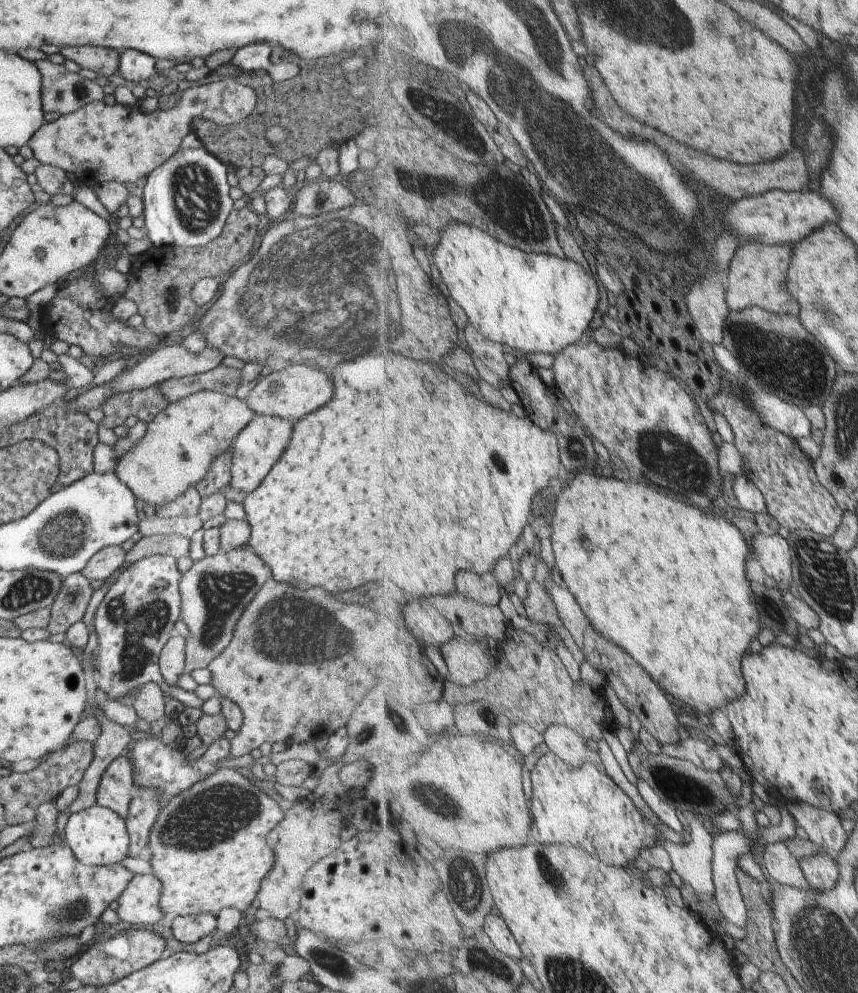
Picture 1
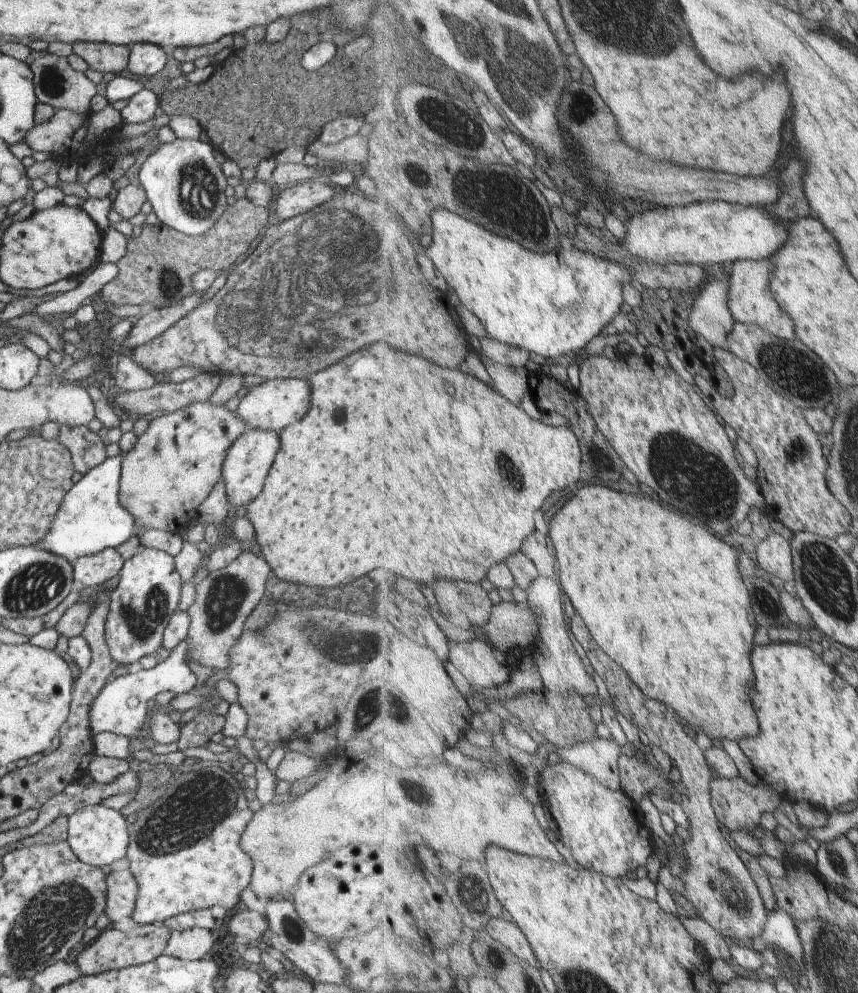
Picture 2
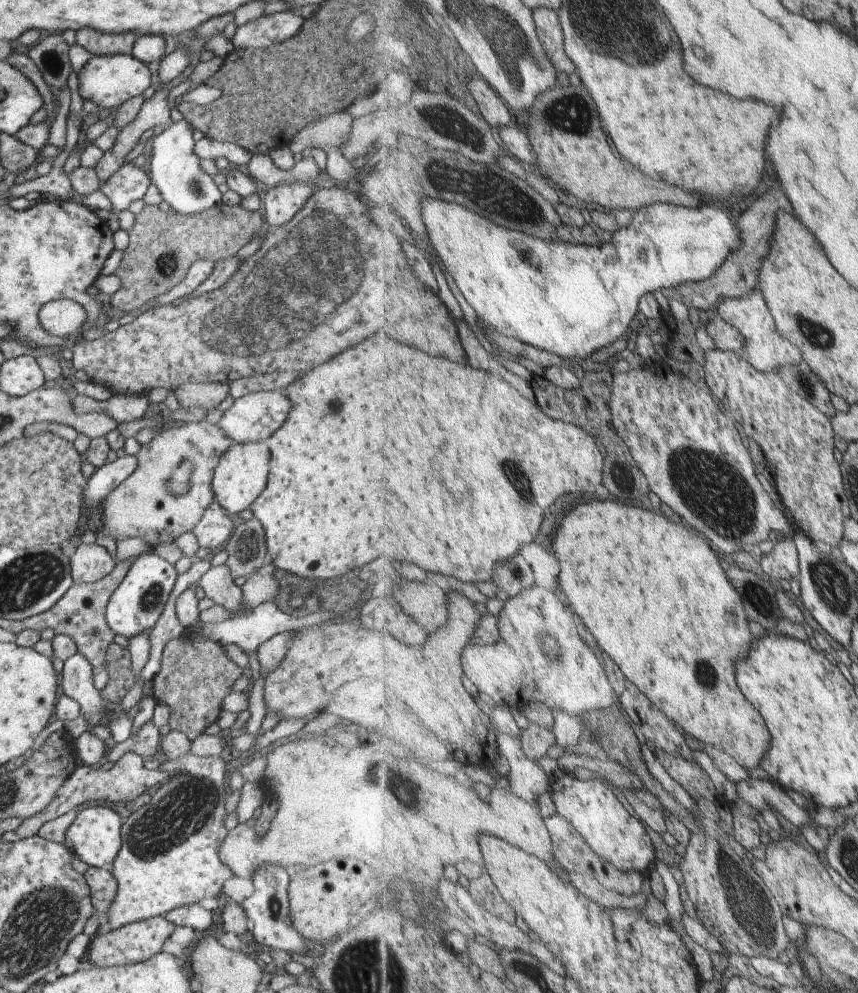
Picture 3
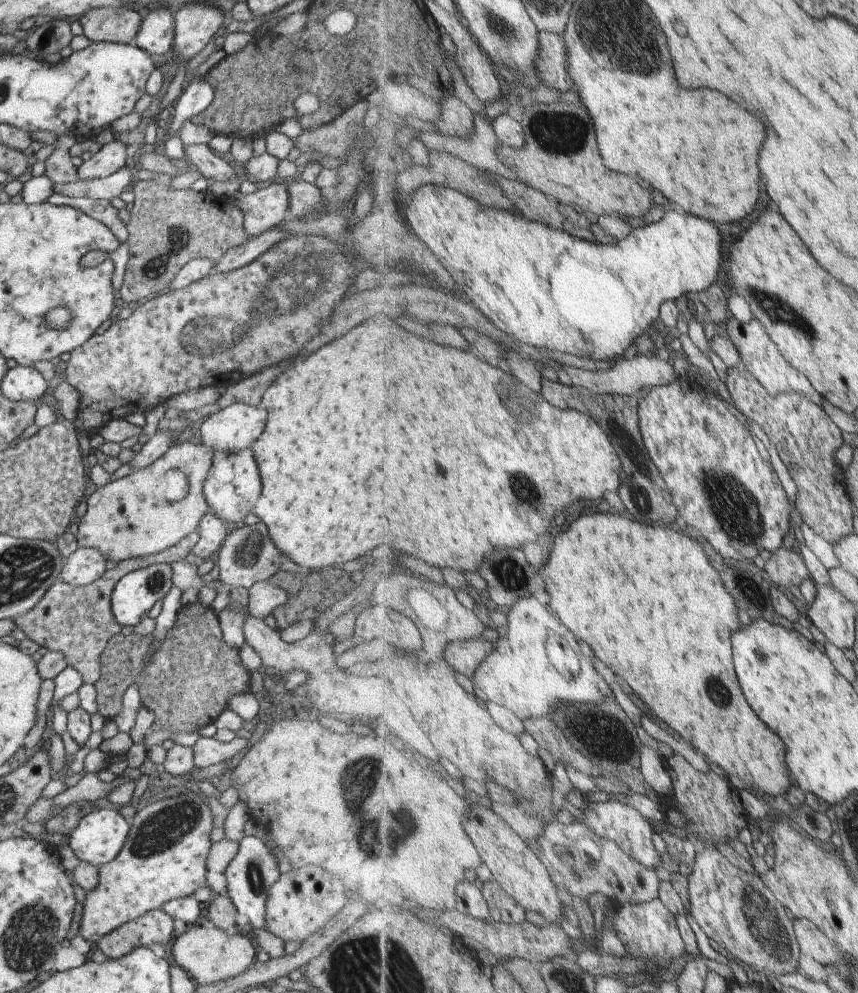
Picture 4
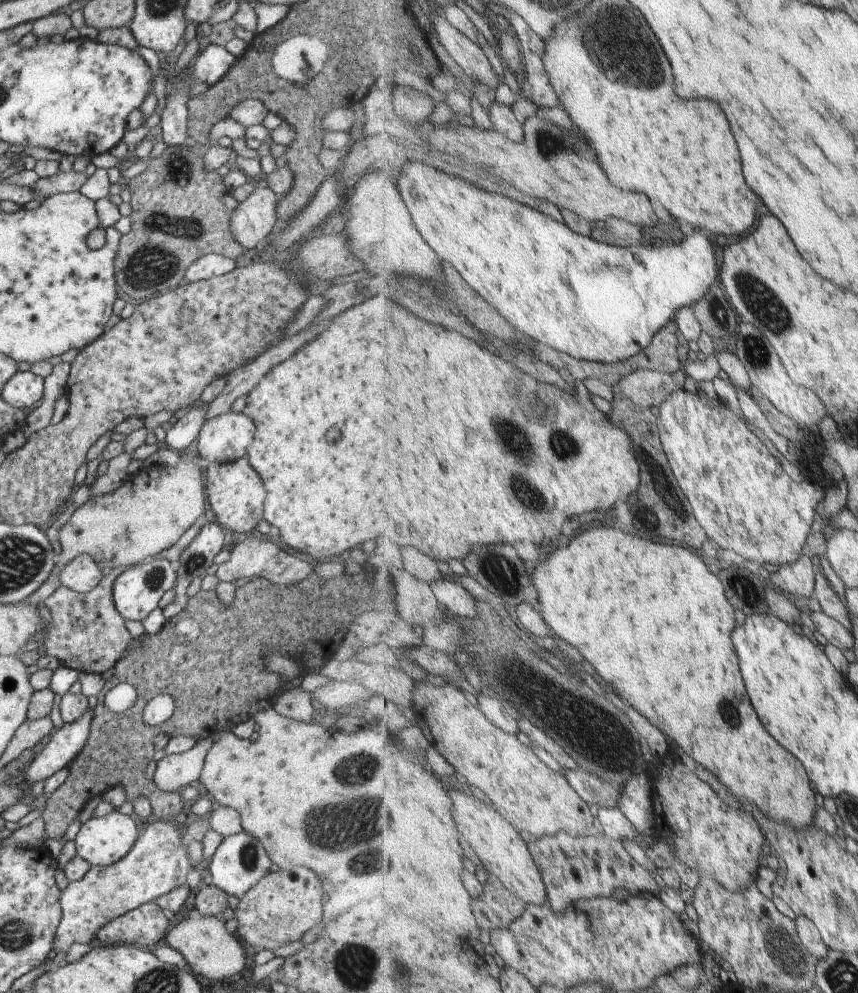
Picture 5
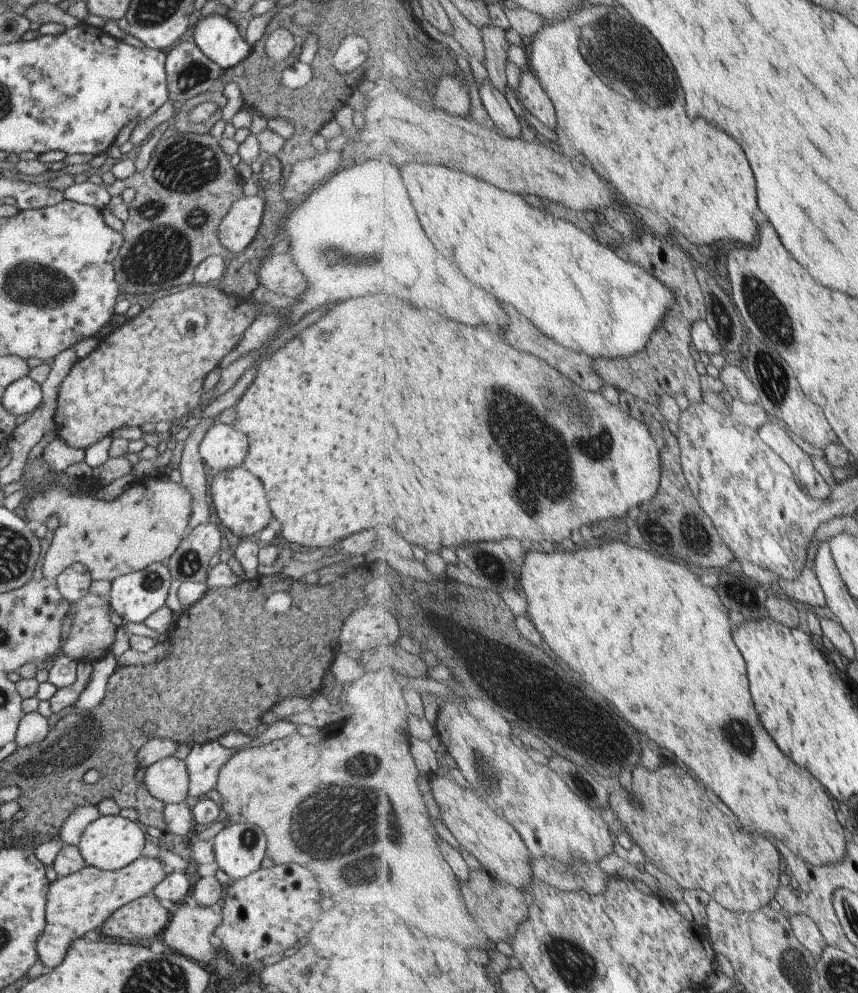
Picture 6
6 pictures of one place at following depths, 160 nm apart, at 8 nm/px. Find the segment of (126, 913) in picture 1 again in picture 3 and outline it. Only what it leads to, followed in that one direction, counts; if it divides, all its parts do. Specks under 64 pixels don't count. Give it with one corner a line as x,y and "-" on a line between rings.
87,867
82,875
87,883
92,908
96,912
105,912
116,891
113,875
108,870
95,867

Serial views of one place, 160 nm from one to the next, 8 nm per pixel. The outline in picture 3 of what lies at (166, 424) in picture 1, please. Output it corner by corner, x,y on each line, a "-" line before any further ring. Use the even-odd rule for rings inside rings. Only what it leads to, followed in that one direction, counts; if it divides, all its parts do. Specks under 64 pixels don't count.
204,421
183,422
177,426
165,427
162,433
140,446
135,455
135,470
105,495
101,510
103,534
111,536
114,541
116,538
135,537
153,548
156,544
171,543
181,534
191,532
207,505
214,499
210,487
212,474
219,458
232,443
216,424
-
183,460
193,462
193,478
189,482
188,492
175,497
165,490
163,483

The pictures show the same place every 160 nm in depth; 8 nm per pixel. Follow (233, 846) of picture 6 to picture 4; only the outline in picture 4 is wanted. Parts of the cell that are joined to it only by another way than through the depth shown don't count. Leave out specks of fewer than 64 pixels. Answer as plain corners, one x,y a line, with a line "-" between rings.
244,836
238,840
237,850
231,857
227,866
223,869
225,876
225,888
228,897
236,908
236,912
243,914
249,924
255,928
266,930
264,924
264,902
267,896
267,891
280,875
277,868
276,858
267,847
254,836

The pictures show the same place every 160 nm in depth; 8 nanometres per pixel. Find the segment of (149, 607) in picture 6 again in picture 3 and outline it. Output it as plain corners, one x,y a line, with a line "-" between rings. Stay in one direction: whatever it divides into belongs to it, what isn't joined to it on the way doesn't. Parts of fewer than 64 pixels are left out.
151,553
137,556
107,601
104,617
111,632
129,638
143,628
151,630
165,606
176,576
173,565
158,555

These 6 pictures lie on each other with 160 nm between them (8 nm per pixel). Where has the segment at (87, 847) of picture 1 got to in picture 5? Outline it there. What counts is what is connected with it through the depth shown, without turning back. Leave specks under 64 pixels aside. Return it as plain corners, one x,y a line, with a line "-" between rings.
117,811
93,816
81,824
73,839
76,856
90,867
117,863
131,849
136,830
135,822

